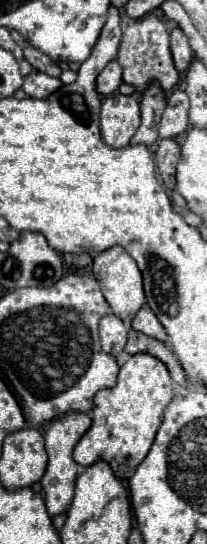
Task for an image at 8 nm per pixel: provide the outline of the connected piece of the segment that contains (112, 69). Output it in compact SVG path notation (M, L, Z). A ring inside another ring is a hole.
M111 60L97 76L97 92L101 96L109 96L119 88L121 82L123 82L123 68L117 60Z

